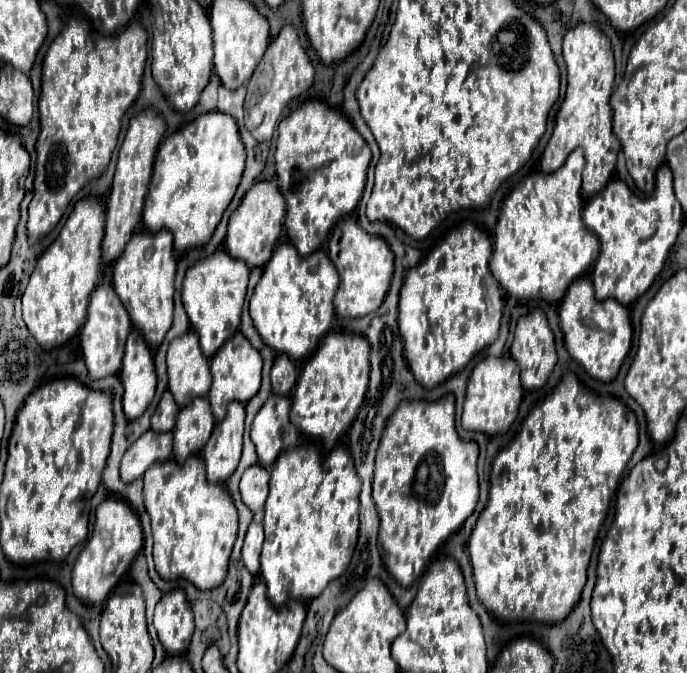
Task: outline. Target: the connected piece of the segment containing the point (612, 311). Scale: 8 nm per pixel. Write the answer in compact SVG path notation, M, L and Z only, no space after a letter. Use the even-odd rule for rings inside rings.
M580 277L576 283L572 283L572 287L568 287L568 295L564 295L560 303L560 327L564 331L568 353L588 371L590 377L612 381L618 375L632 341L632 325L626 307L622 307L616 299L598 301L594 297L590 279Z

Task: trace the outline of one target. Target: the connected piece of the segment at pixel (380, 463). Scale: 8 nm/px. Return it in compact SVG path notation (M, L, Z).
M448 393L438 401L404 401L394 411L384 427L384 435L376 453L376 471L372 497L380 515L380 553L386 569L398 585L410 587L428 565L432 553L452 533L456 533L466 517L472 515L478 501L476 475L478 445L476 441L462 441L454 427L454 395Z

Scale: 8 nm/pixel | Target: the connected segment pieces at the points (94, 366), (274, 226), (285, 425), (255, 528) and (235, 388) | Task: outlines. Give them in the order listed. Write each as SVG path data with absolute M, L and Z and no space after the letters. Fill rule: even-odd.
M108 283L98 285L90 297L86 323L84 323L82 333L80 333L82 353L84 353L84 361L86 361L90 379L102 379L108 375L116 375L120 371L122 355L124 355L124 343L126 343L128 333L130 333L128 311L124 311L124 305L120 303L112 285L108 285Z
M258 181L252 185L252 189L242 197L240 207L236 213L232 213L228 221L228 235L226 235L226 251L248 263L250 267L260 267L264 265L280 237L282 223L284 223L284 213L286 213L286 203L284 195L272 181Z
M270 395L264 407L258 411L252 423L252 443L256 445L258 463L262 467L272 467L278 453L292 449L298 443L298 429L290 423L288 417L290 399L280 395Z
M256 519L248 527L248 533L246 533L246 539L244 539L244 547L242 547L242 561L244 561L244 565L248 567L248 571L252 575L256 575L258 569L260 569L262 543L264 543L264 529L262 529L260 519Z
M236 331L212 357L212 389L208 393L208 401L212 405L212 413L216 421L222 421L226 415L226 407L230 401L240 401L246 403L250 397L256 395L260 389L260 379L262 379L262 359L258 349L252 347L248 339L240 331Z

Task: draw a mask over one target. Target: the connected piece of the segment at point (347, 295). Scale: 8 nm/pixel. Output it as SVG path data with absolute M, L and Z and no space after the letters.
M346 217L336 223L328 239L328 255L338 269L340 287L336 291L334 307L340 317L364 317L376 311L390 287L394 273L394 253L384 237L366 233L354 217Z

